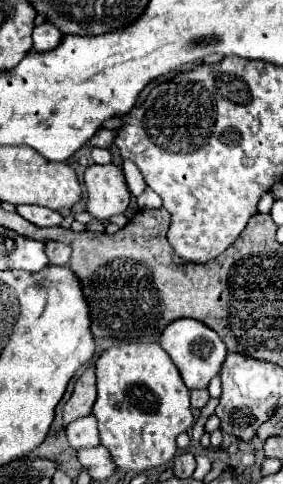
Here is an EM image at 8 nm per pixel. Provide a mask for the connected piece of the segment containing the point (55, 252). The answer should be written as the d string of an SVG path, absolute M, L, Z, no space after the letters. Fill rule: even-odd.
M51 240L51 242L45 244L45 254L47 254L51 264L67 264L69 256L71 256L71 248L63 242Z

